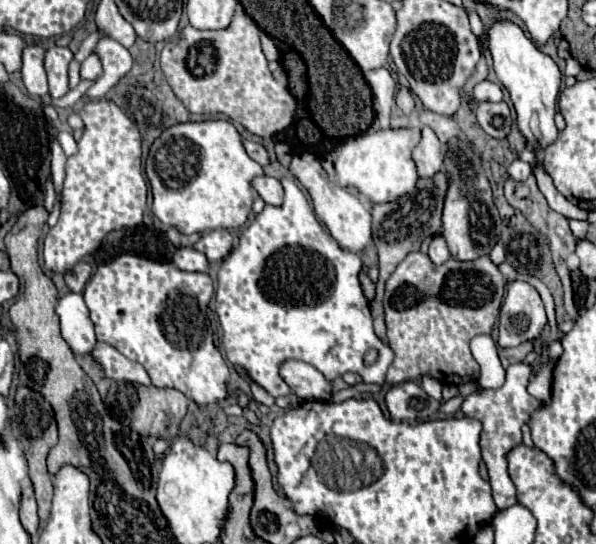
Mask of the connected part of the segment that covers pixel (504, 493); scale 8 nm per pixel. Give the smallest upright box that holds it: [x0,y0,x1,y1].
[460,362,540,510]

